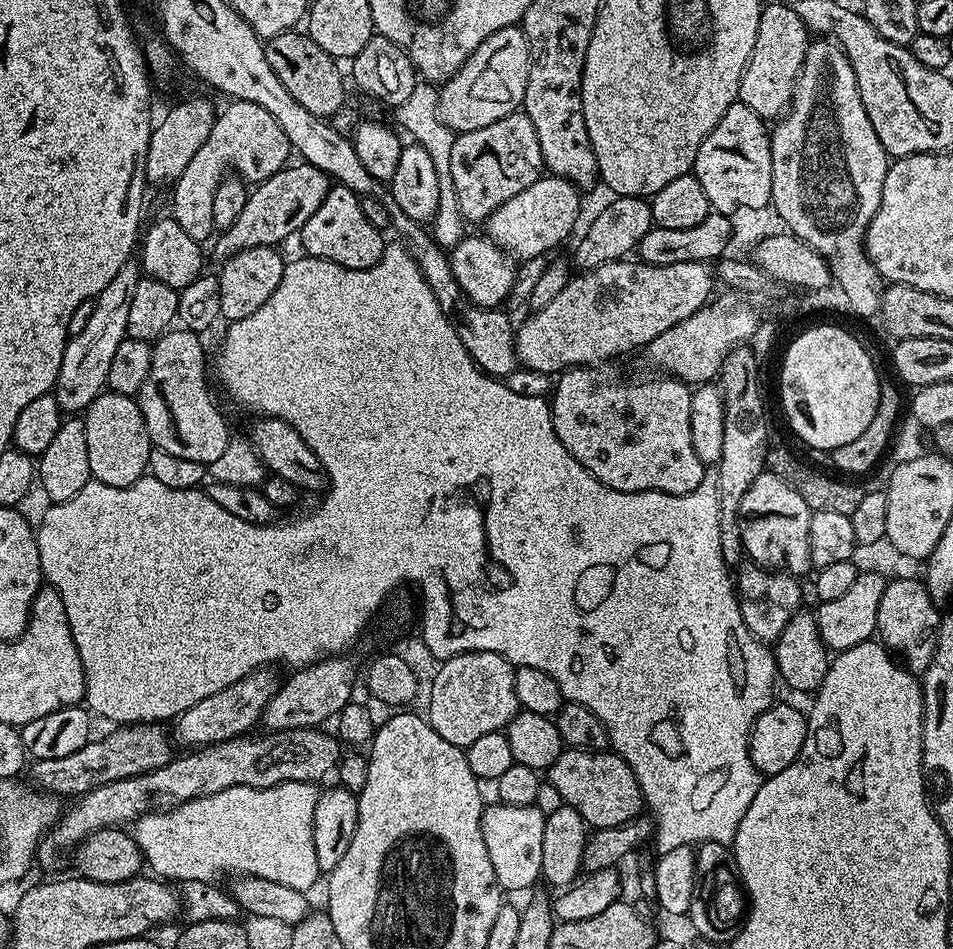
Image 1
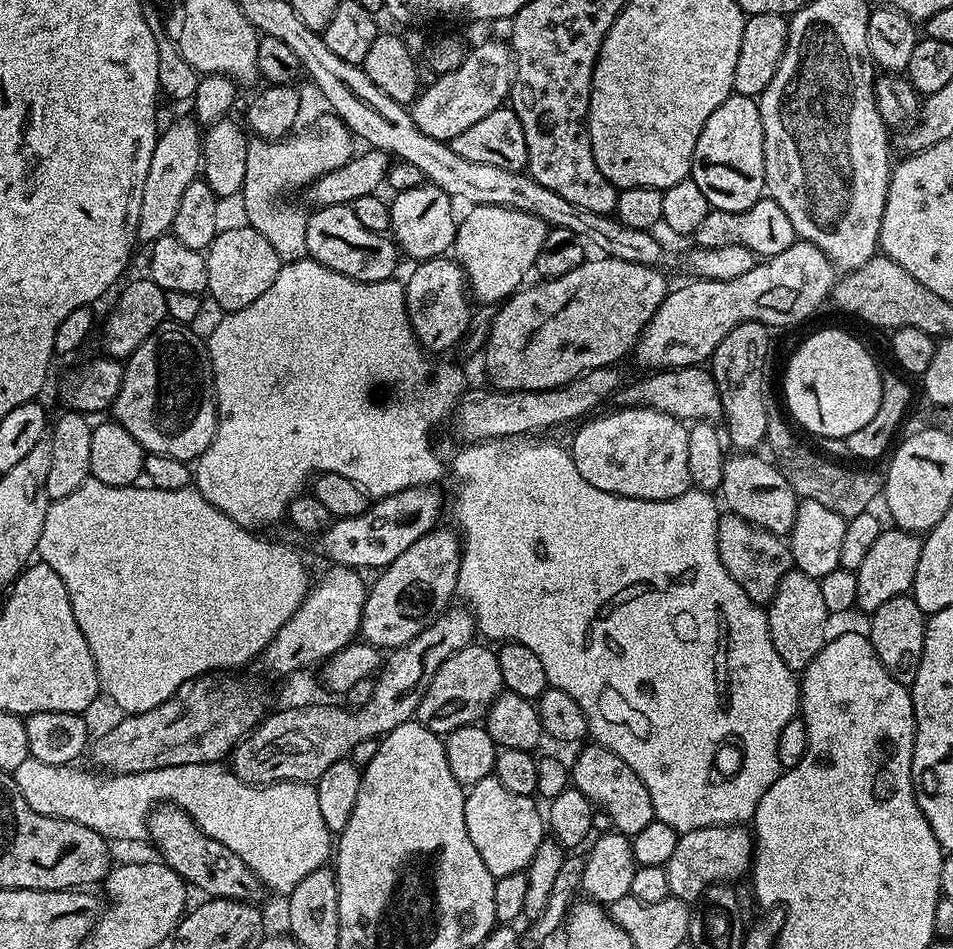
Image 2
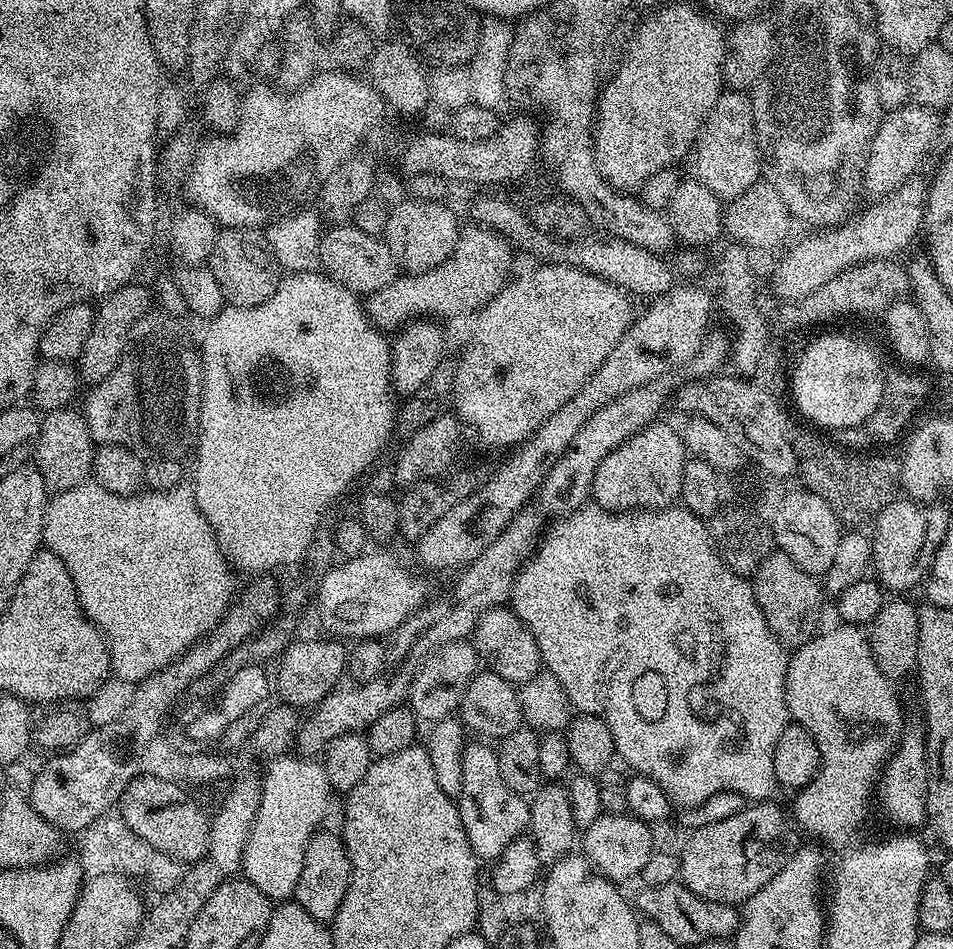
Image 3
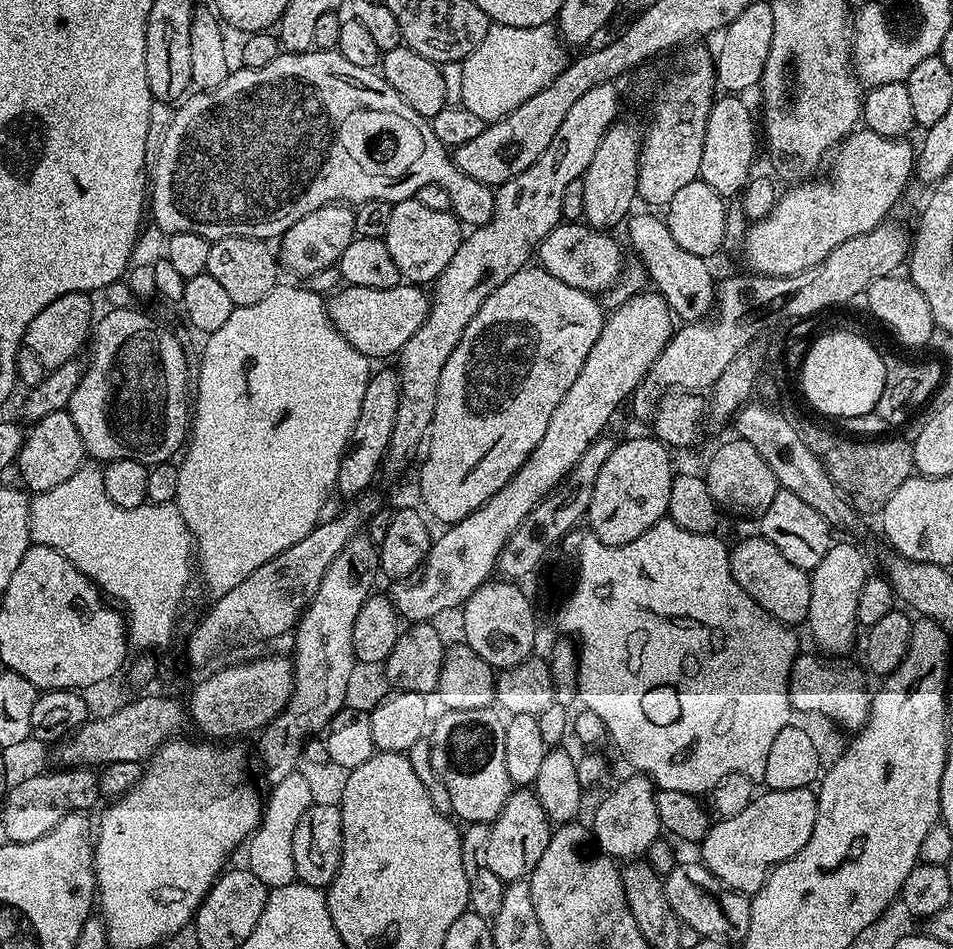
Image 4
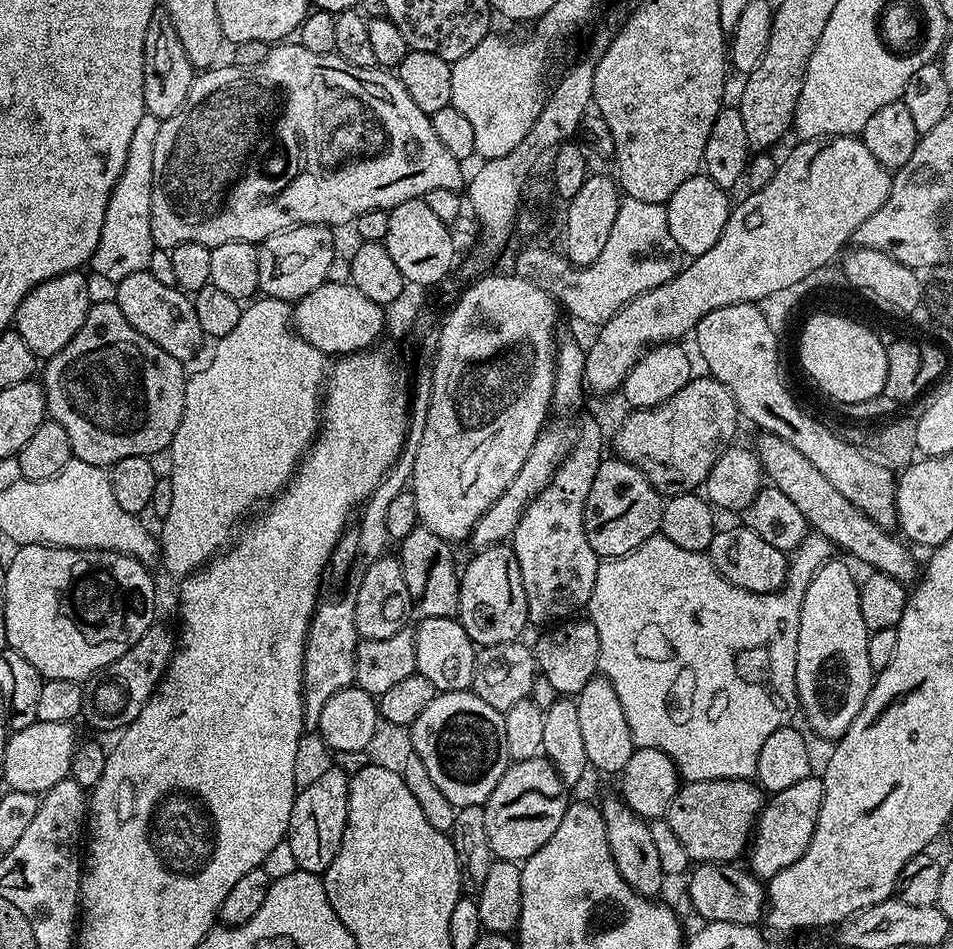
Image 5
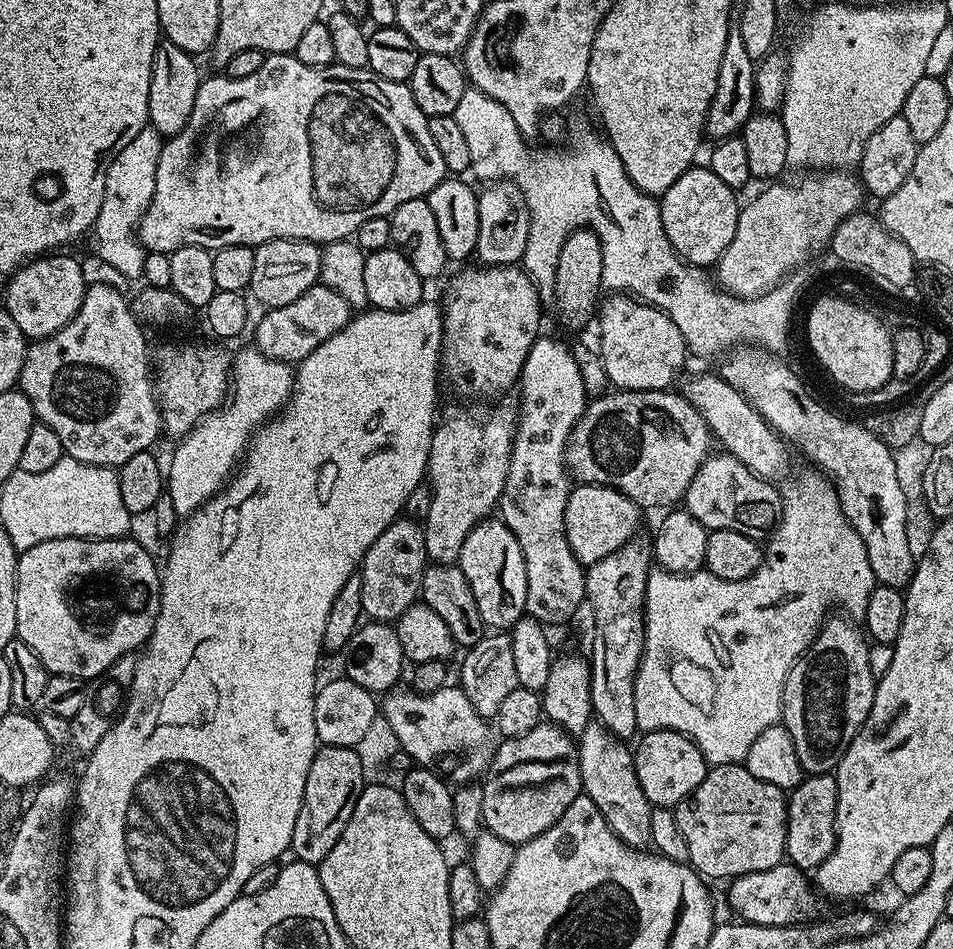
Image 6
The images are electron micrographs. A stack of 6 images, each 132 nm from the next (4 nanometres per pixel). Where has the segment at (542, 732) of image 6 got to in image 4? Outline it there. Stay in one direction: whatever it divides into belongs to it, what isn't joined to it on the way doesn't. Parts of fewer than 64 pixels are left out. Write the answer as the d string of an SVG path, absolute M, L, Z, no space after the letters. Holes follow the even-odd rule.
M514 790L508 795L506 806L502 806L500 817L492 821L489 842L486 844L486 863L491 873L503 882L528 880L538 858L546 851L554 825L542 810L535 791Z

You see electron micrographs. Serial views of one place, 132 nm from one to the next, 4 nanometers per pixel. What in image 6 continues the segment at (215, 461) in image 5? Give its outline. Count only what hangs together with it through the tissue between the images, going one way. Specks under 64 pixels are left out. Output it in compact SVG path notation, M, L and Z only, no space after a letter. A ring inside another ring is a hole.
M254 346L242 349L233 357L230 373L230 395L219 408L208 412L190 429L188 435L179 437L176 449L172 452L172 461L166 464L166 494L174 501L177 517L187 518L202 507L202 505L217 496L230 477L235 473L247 449L249 440L257 428L268 423L287 405L292 395L294 372L291 365L281 360L267 358Z

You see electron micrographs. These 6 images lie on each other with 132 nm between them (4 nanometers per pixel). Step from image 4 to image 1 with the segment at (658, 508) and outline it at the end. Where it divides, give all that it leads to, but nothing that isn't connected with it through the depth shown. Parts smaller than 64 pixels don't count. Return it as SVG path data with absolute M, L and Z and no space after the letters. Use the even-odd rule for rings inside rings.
M596 366L569 368L559 373L556 393L550 396L554 434L570 454L598 482L623 492L665 492L690 494L702 482L706 466L694 452L690 438L690 398L692 388L663 374L657 380L611 380Z

